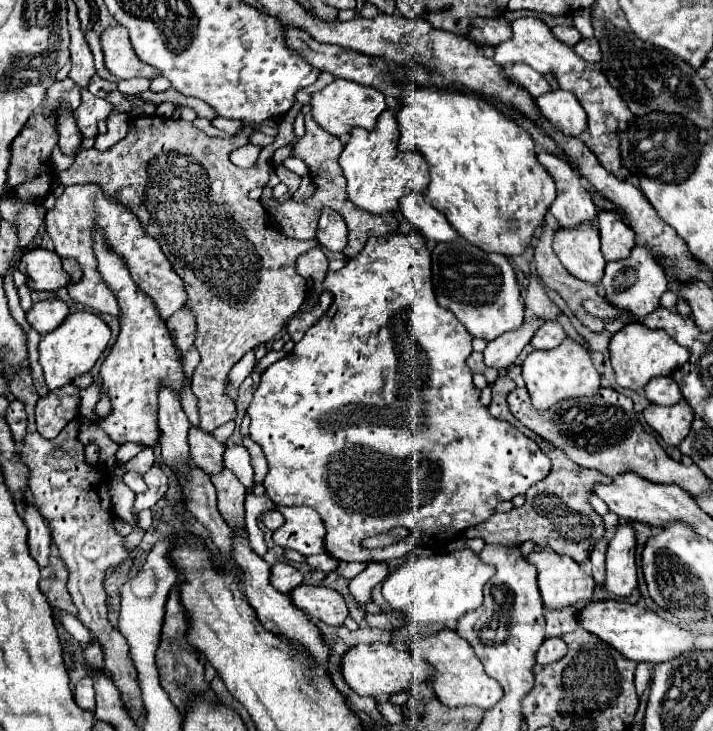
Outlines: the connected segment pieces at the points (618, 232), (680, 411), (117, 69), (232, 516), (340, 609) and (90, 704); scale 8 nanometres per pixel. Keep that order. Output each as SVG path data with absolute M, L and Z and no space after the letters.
M616 212L598 214L598 230L602 238L602 254L608 262L624 260L636 246L636 234Z
M684 402L674 406L654 406L650 404L644 412L644 420L650 428L654 428L662 440L670 446L678 446L690 432L690 424L694 420L692 408Z
M112 26L106 28L100 36L102 52L104 52L104 64L106 68L118 76L118 78L156 78L156 68L144 64L138 60L138 56L132 52L132 46L128 44L128 30L124 26Z
M224 468L222 472L214 474L212 484L216 486L218 494L218 510L230 522L234 528L244 526L244 498L246 498L246 488L240 484L238 476Z
M302 584L290 592L290 598L296 608L308 612L308 616L318 618L330 626L342 626L348 616L344 598L336 590L330 590L326 586Z
M82 678L82 680L76 684L76 690L74 690L74 700L76 700L76 704L78 704L82 710L90 710L90 712L92 712L92 708L94 708L92 680Z

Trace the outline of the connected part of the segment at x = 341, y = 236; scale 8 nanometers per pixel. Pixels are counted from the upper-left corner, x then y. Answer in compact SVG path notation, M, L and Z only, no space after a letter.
M322 208L320 220L318 220L318 236L320 244L328 248L330 252L342 252L348 244L348 228L338 212L332 212L330 208Z

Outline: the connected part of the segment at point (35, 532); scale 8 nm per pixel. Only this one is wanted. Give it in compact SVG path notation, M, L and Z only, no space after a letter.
M24 504L22 516L24 516L24 522L28 526L30 556L38 562L40 568L46 568L50 552L52 552L52 536L48 532L48 526L46 526L44 518L40 516L40 512L30 504Z

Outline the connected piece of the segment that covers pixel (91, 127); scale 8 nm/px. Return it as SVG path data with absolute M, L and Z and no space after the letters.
M80 88L82 94L82 102L80 106L74 110L74 120L76 120L76 128L84 138L94 138L96 132L96 124L100 120L106 120L112 112L112 104L90 94L88 88Z

